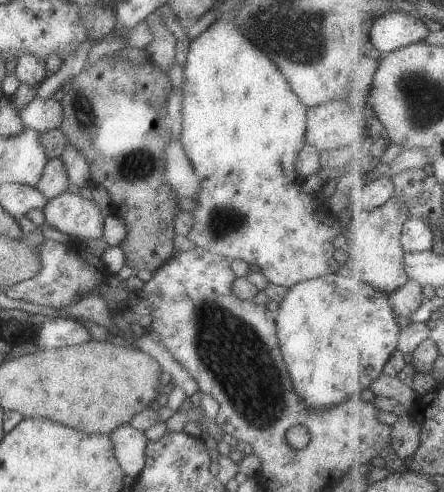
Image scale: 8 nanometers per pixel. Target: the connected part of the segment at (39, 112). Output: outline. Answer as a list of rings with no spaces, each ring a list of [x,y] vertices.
[[[35,97],[33,102],[18,112],[19,118],[26,127],[38,133],[60,128],[64,119],[63,105],[54,98]]]

